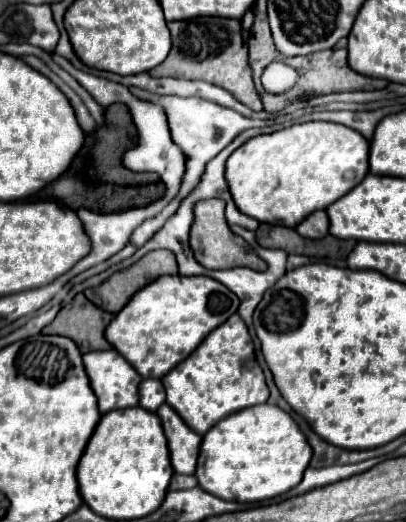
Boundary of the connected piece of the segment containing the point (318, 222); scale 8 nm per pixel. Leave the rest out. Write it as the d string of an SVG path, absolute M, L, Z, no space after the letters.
M317 210L315 214L307 216L295 230L299 234L301 232L307 232L307 234L301 234L305 238L325 238L329 234L329 218L327 218L327 212L325 210Z

